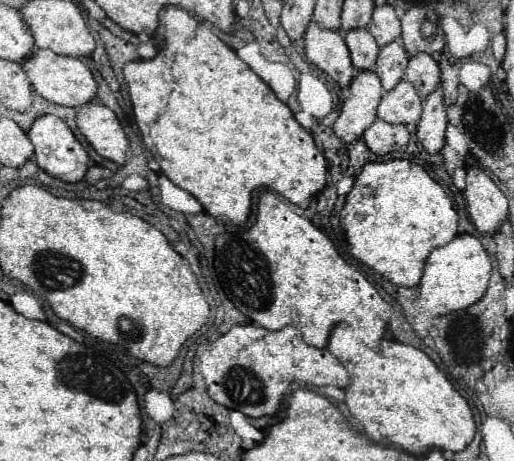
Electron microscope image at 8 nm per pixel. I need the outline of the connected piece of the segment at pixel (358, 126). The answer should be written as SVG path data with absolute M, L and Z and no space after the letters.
M360 69L352 77L350 95L342 101L340 117L334 131L342 141L354 141L376 119L376 105L382 95L382 85L372 69Z

